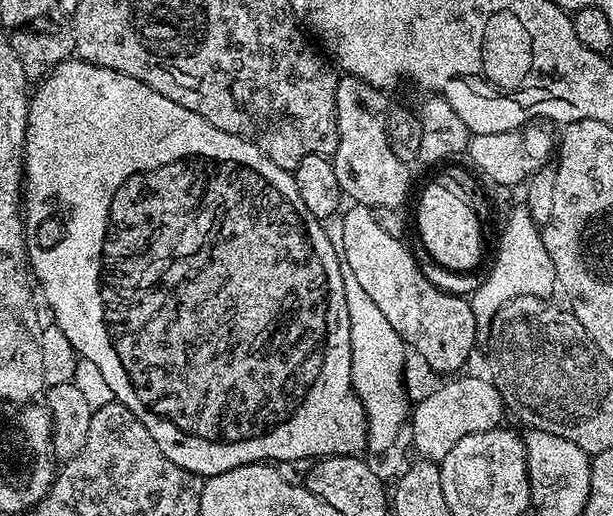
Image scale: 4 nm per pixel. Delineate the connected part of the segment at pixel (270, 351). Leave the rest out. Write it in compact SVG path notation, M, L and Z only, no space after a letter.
M74 56L74 57L72 57L72 58L69 58L69 59L68 59L68 60L66 60L66 61L65 61L65 62L60 62L60 63L59 63L59 64L58 64L58 66L57 66L57 67L56 67L56 68L55 68L55 69L53 69L53 70L50 70L50 71L49 71L49 73L48 73L48 75L47 75L47 77L46 77L46 78L45 78L45 79L44 79L44 80L41 80L41 81L38 81L38 82L37 82L37 83L36 83L36 86L35 86L35 89L34 89L34 90L33 90L33 91L32 91L32 94L31 94L31 97L30 97L30 99L29 99L29 119L28 119L28 120L27 120L27 136L26 136L26 137L25 137L25 177L24 177L24 179L23 179L23 182L24 182L24 186L23 186L23 217L24 217L24 219L25 219L25 243L26 243L26 244L27 244L27 254L28 254L28 258L29 258L29 268L30 268L30 271L31 271L31 273L32 273L32 277L33 277L33 278L34 278L34 279L35 279L35 282L36 282L36 285L37 285L37 286L38 286L38 287L39 287L39 290L40 290L40 286L39 286L39 285L41 285L41 290L42 290L42 292L43 292L43 293L45 293L45 302L46 302L46 304L47 304L47 305L49 305L49 306L50 306L50 308L51 308L51 309L53 309L53 318L52 318L52 321L53 321L53 322L54 322L54 323L55 323L55 324L56 324L56 326L57 326L57 327L59 327L59 328L60 328L60 329L61 329L61 330L62 330L62 332L63 332L63 335L64 335L64 336L67 336L67 340L69 340L69 341L70 341L70 342L71 342L71 344L72 344L72 345L73 345L73 347L74 347L74 349L75 349L75 350L76 350L76 352L77 352L77 354L78 354L78 355L80 355L80 357L81 357L81 358L82 358L82 359L84 359L84 361L85 361L85 358L86 358L86 360L87 360L87 361L89 361L89 362L90 362L90 364L91 364L91 365L93 365L93 366L94 366L94 368L95 368L95 369L97 369L97 370L98 370L98 372L99 372L99 373L101 373L101 378L102 378L102 380L103 380L103 381L105 381L105 386L106 386L106 388L107 388L107 389L109 389L109 390L110 390L110 392L111 392L111 393L113 393L113 394L110 394L110 395L112 395L112 397L113 397L113 398L114 398L114 399L116 399L116 401L118 401L118 402L122 402L122 404L124 404L124 406L125 406L125 407L127 407L127 408L128 408L128 409L129 409L129 410L130 410L130 411L131 411L131 412L135 412L135 416L136 416L136 417L137 417L137 418L138 418L138 420L140 420L140 421L141 421L141 423L142 423L142 424L143 424L143 428L147 428L147 432L151 432L151 436L155 436L155 444L159 444L159 452L163 452L163 456L167 456L167 460L171 460L171 464L179 464L179 468L183 468L183 469L184 469L184 470L186 470L186 471L187 471L187 472L191 472L191 473L192 473L192 474L195 474L195 475L198 475L198 476L200 476L200 477L201 477L201 478L202 478L202 479L207 479L207 478L210 478L210 477L211 477L211 476L215 476L215 475L216 475L216 474L218 474L218 473L219 473L219 472L231 472L231 468L239 468L239 467L240 467L240 466L242 466L242 465L243 465L243 464L251 464L251 463L252 463L252 462L268 462L268 463L270 463L270 464L282 464L282 463L281 463L281 462L301 462L301 461L303 461L303 460L304 460L304 458L309 458L309 459L308 459L308 460L320 460L320 459L323 459L323 458L331 458L331 457L333 457L333 455L335 455L335 454L351 454L351 455L354 455L354 456L357 456L357 455L360 455L360 454L361 454L361 453L362 453L362 451L361 451L361 449L362 449L362 450L363 450L363 451L364 451L364 450L365 450L365 449L366 449L366 446L367 446L367 423L366 423L366 420L365 420L365 409L364 409L364 408L363 408L363 404L362 404L362 403L361 403L361 401L360 401L360 400L359 400L359 396L358 396L358 395L357 395L357 391L356 391L356 390L354 390L354 389L353 389L353 377L352 377L352 376L351 376L351 356L352 356L352 355L353 355L353 353L352 353L352 352L351 352L351 316L347 316L347 296L343 296L343 272L342 272L342 271L341 271L341 264L342 264L342 259L341 259L341 258L340 258L340 257L339 257L339 251L338 251L338 250L337 250L337 249L336 249L336 248L335 248L335 247L333 247L333 245L332 245L332 244L331 244L331 240L327 240L327 232L326 232L326 231L325 231L325 228L324 228L324 225L323 225L323 222L322 222L322 219L320 219L320 218L316 218L316 217L315 217L315 216L311 216L311 212L307 212L307 204L303 204L303 200L302 200L302 198L300 198L300 197L299 197L299 188L298 188L298 187L297 187L297 185L296 185L296 184L295 184L295 180L294 180L294 179L293 179L293 175L292 175L292 173L290 173L290 171L287 171L287 170L284 170L284 169L283 169L283 168L279 168L279 164L275 164L275 163L274 163L274 162L272 162L272 160L271 160L271 159L269 159L269 157L268 157L268 156L267 156L267 155L266 155L266 154L264 154L264 152L262 152L262 150L261 150L261 149L260 149L260 148L258 148L258 146L256 146L256 145L255 145L255 144L251 144L251 143L250 143L250 142L248 142L248 141L247 141L247 140L243 140L243 139L242 139L242 138L240 138L240 137L239 137L239 136L235 136L235 135L234 135L234 134L232 134L232 133L231 133L231 132L223 132L223 131L222 131L222 130L220 130L220 129L219 129L219 128L215 128L215 124L207 124L207 120L203 120L203 119L202 119L202 118L200 118L200 117L199 117L199 116L195 116L195 112L191 112L191 111L190 111L190 110L188 110L188 109L187 109L187 108L183 108L183 107L182 107L182 106L180 106L180 105L179 105L179 104L175 104L175 100L167 100L167 96L159 96L159 92L155 92L155 91L154 91L154 90L153 90L153 89L151 89L151 87L150 87L150 86L148 86L148 85L147 85L147 84L143 84L143 83L142 83L142 82L140 82L140 81L139 81L139 80L135 80L135 79L134 79L134 78L132 78L132 77L131 77L131 76L123 76L123 75L122 75L122 74L120 74L120 73L119 73L119 72L115 72L115 71L114 71L114 70L112 70L112 69L111 69L111 68L99 68L99 67L98 67L98 66L96 66L96 65L95 65L95 64L91 64L91 63L90 63L90 62L84 62L84 61L83 61L83 60L82 60L82 58L78 58L78 57L76 57L76 56Z

